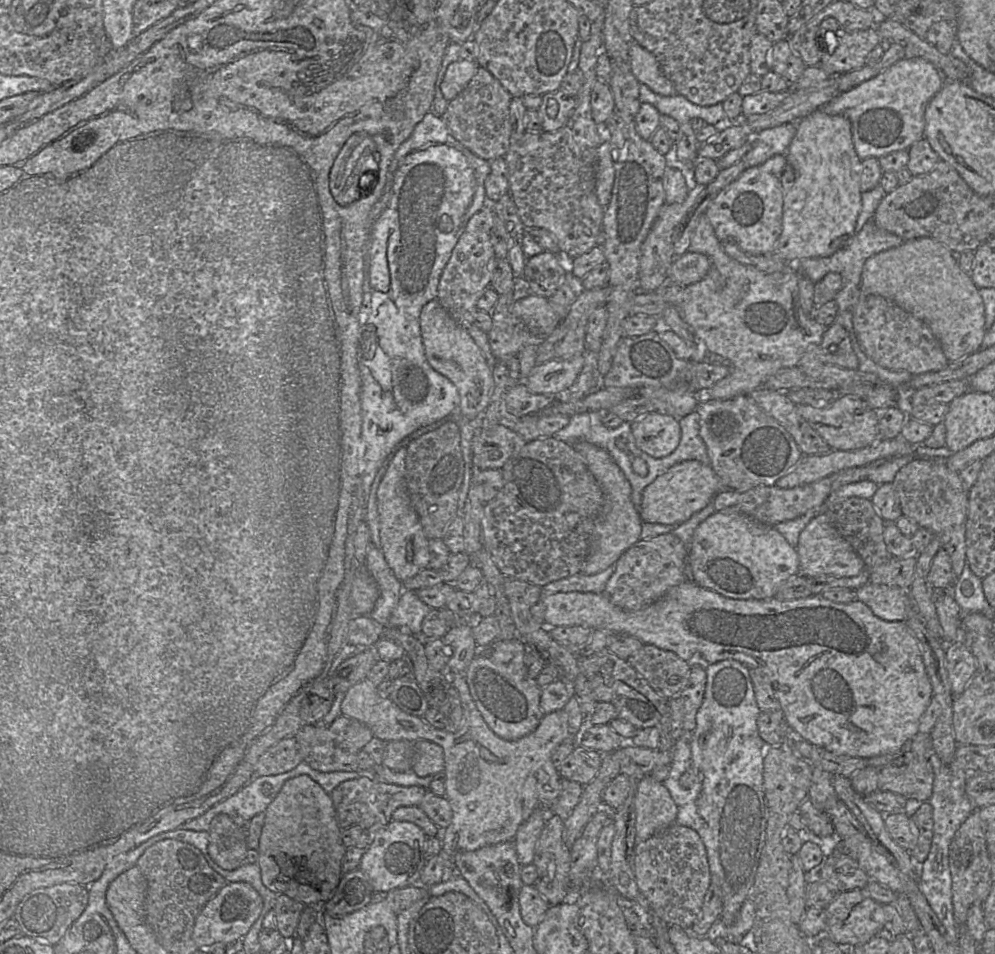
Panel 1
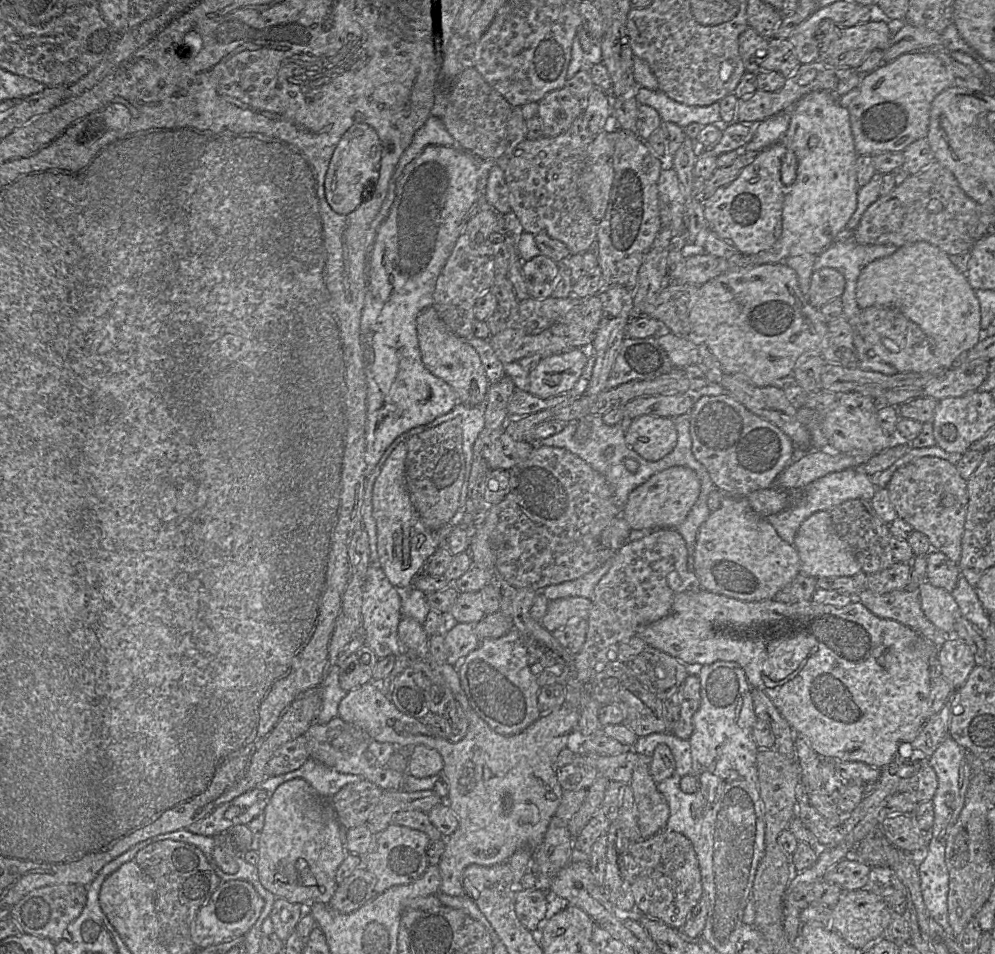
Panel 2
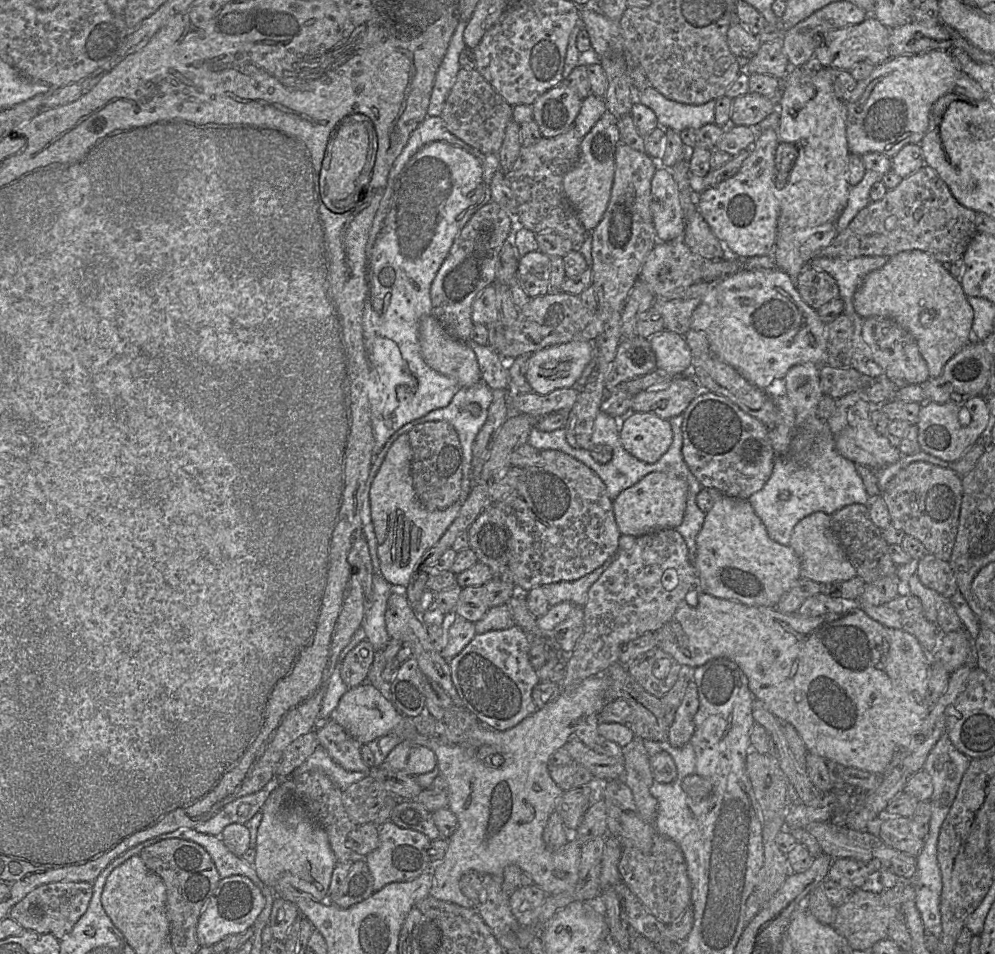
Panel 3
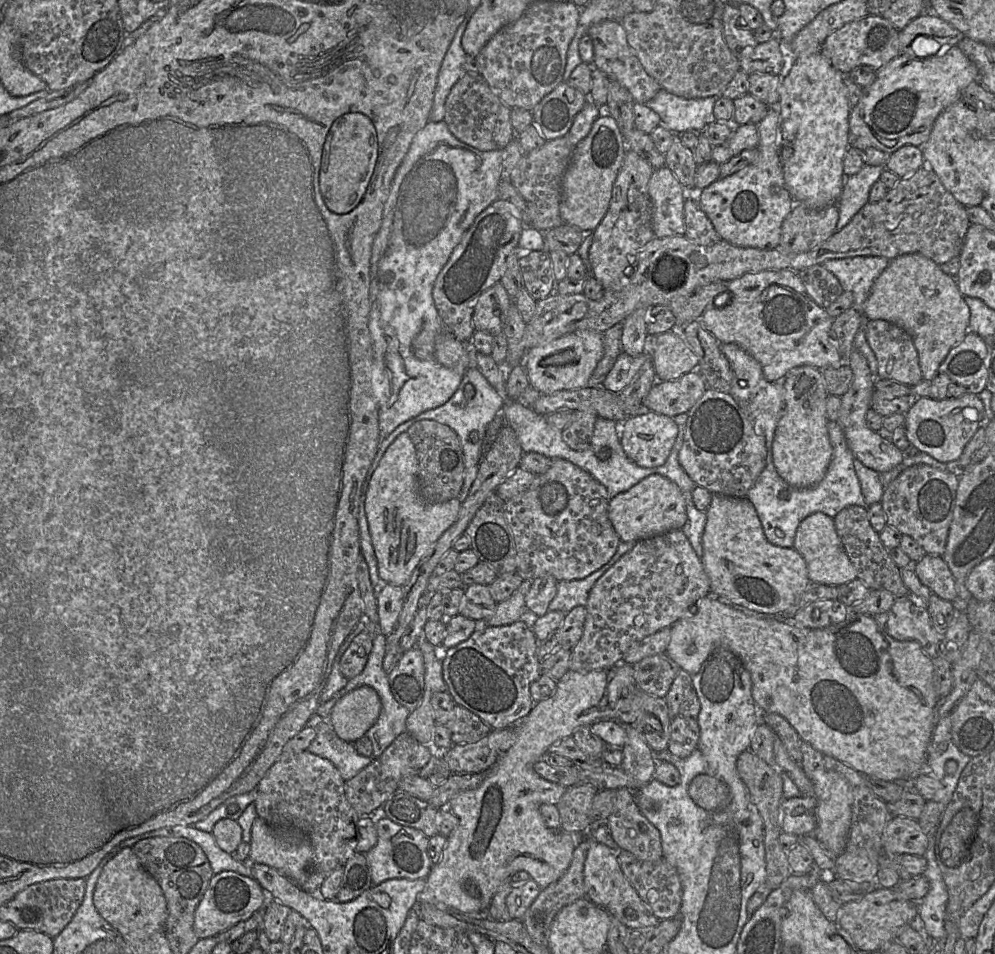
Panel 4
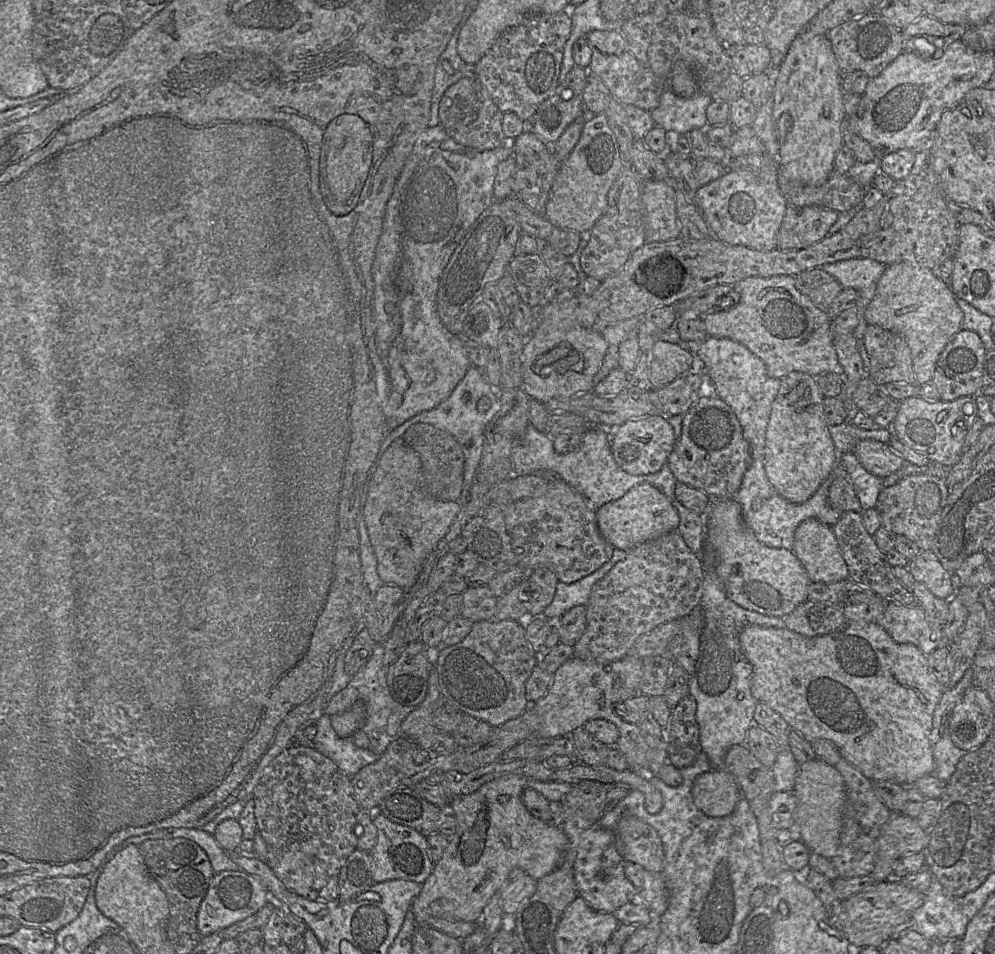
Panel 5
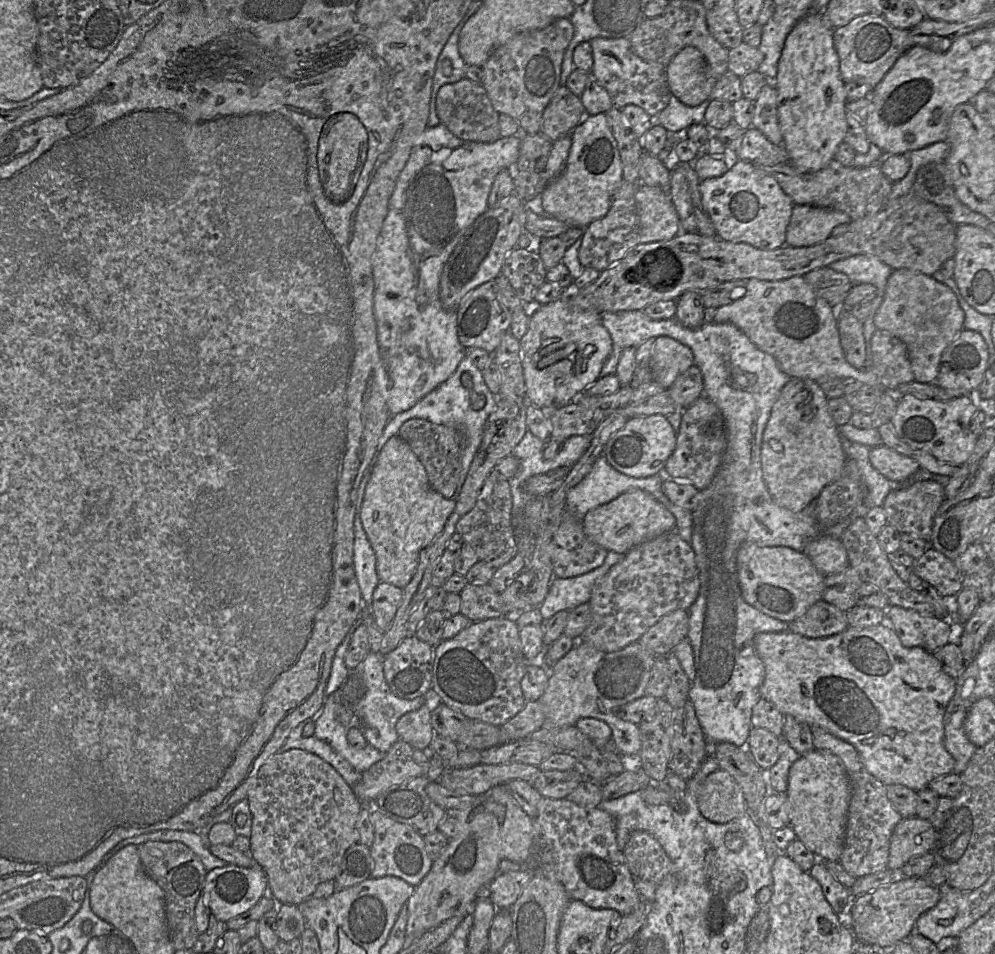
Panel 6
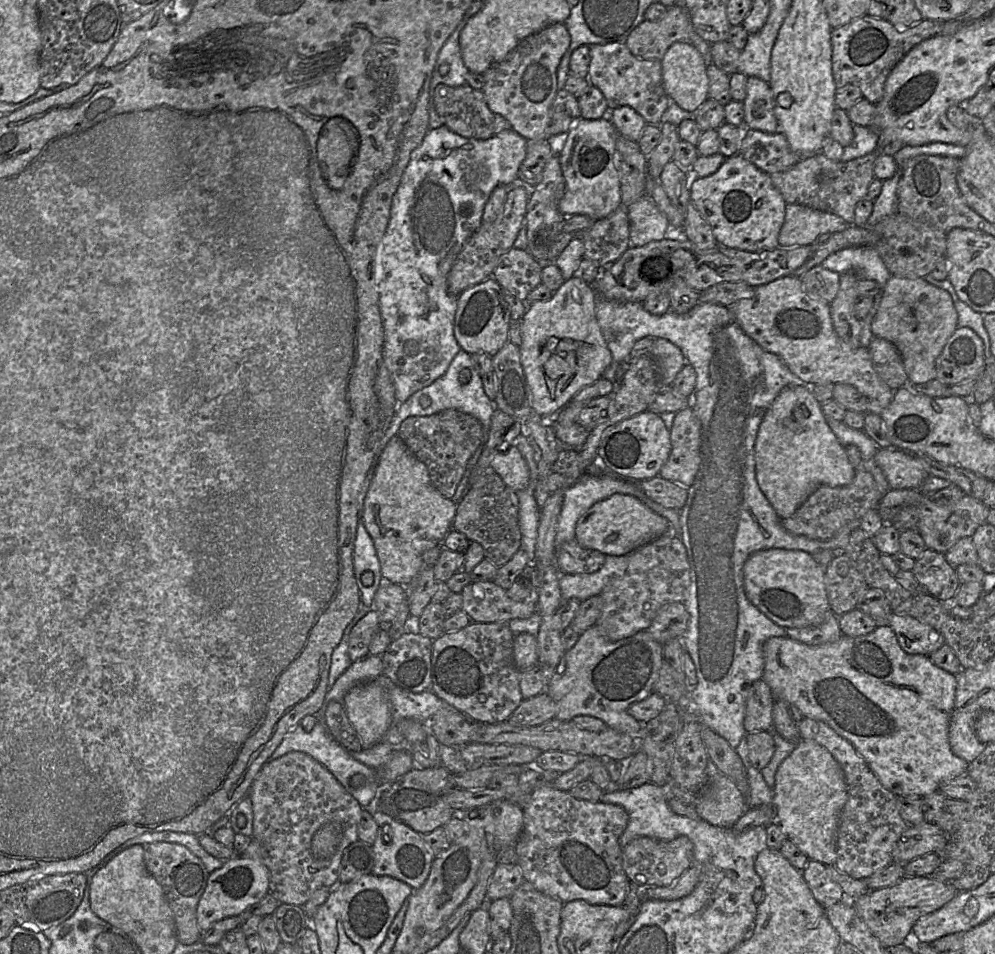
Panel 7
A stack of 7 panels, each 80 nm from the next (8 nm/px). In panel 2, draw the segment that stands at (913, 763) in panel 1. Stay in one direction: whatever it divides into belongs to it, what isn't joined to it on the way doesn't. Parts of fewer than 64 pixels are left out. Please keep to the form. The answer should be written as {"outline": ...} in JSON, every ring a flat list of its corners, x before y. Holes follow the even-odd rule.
{"outline":[[924,766,913,776,900,780,897,793,903,794,911,802,920,804,930,801,938,787,935,771,930,766]]}

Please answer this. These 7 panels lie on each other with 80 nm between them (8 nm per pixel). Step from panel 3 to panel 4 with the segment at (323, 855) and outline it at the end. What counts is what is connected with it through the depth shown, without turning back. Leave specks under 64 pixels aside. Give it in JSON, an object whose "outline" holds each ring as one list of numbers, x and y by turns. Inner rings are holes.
{"outline":[[257,817,252,825,250,845,250,863,268,865,298,886,307,880,307,873,313,866,314,852,309,839,302,832,290,828,273,828]]}

